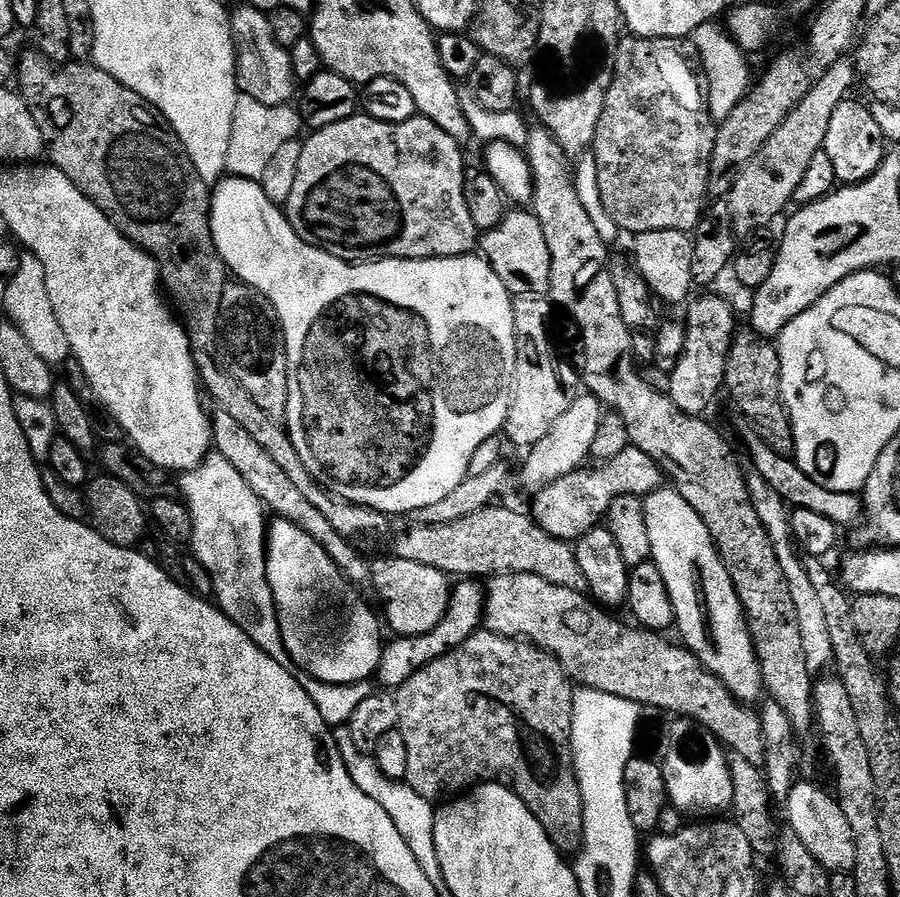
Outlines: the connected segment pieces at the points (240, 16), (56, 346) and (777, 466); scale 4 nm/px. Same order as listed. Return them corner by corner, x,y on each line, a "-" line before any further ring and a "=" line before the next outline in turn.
245,6
231,13
232,40
236,43
236,86
266,106
287,105
297,95
298,81
292,69
292,54
276,41
276,32
267,15
257,8
=
25,251
16,261
16,271
8,277
8,289
2,298
2,304
8,311
7,319
30,342
30,347
47,364
53,366
63,365
72,356
70,342
66,342
66,334
54,315
54,306
50,306
50,294
46,294
46,270
42,262
33,252
=
748,422
742,424
740,436
744,439
745,446
748,447
748,456
752,459
753,466
756,467
753,468
755,475
761,476
766,482
770,482
770,486
774,486
774,490
778,490
778,494
784,499
785,504
792,508
814,510
818,514
830,518
830,522
834,522
838,526
845,526
844,524
852,523
855,525
861,519
862,500
857,493
830,490
826,486
814,482
814,478
810,478
810,474
806,474
796,465
795,459
783,456
774,451
761,438
760,433
756,431
752,424

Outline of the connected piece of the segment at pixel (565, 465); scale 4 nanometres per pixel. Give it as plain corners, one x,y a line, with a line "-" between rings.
591,394
577,395
576,401
550,426
546,438
527,449
524,469
520,472
520,480
531,490
539,490
552,480
565,476
567,472
574,472
589,459
594,444
594,436
598,431
598,424
602,415
602,405

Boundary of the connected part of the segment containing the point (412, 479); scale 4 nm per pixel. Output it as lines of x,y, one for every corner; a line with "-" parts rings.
225,175
211,189
212,237
224,266
237,281
256,288
272,304
276,319
284,337
288,355
288,437
302,458
302,466
310,470
312,477
335,496
346,498
355,504
372,508
375,512
415,514
420,508
442,502
454,486
464,481
474,450
491,436
497,435
508,420
508,407
512,401
512,379
516,373
516,331
512,293
502,286
502,278
494,274
487,260
476,254
466,256
441,256
434,260
394,260
376,258
371,262
349,262
310,246
292,229
281,205
275,204
255,180

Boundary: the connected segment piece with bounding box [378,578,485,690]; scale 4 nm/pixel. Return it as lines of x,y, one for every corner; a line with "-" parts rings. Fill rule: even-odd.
464,578
460,584
451,589
448,598
448,609
442,614
442,620
429,632
421,636
396,636
389,639
384,645
384,653
380,659
380,671
378,680
381,680
383,687
388,690
399,690
418,670
422,670
430,662
450,654
466,638
481,631
484,619
484,594
485,589
481,581
476,578

